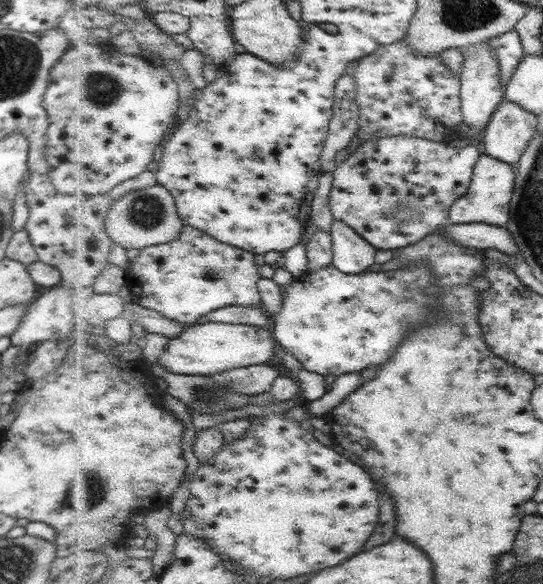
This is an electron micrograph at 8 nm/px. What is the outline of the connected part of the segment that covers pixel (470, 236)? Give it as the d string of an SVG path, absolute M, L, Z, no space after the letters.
M487 223L451 224L446 226L446 234L468 248L498 248L508 254L520 253L518 243L508 227Z

